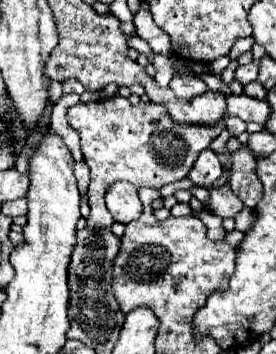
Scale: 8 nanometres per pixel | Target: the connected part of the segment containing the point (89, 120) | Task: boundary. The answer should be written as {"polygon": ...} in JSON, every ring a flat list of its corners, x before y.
{"polygon":[[110,97,88,105,78,103,68,109,68,121,82,135,82,153,90,167,88,227,112,227,114,221,104,205,104,193,112,183,130,181,138,189,160,189,168,183,180,181,190,171,190,165,194,165,194,157,198,157,202,149,210,147,210,143,226,129,226,117,206,125,178,125,164,105,132,105,124,97]]}

